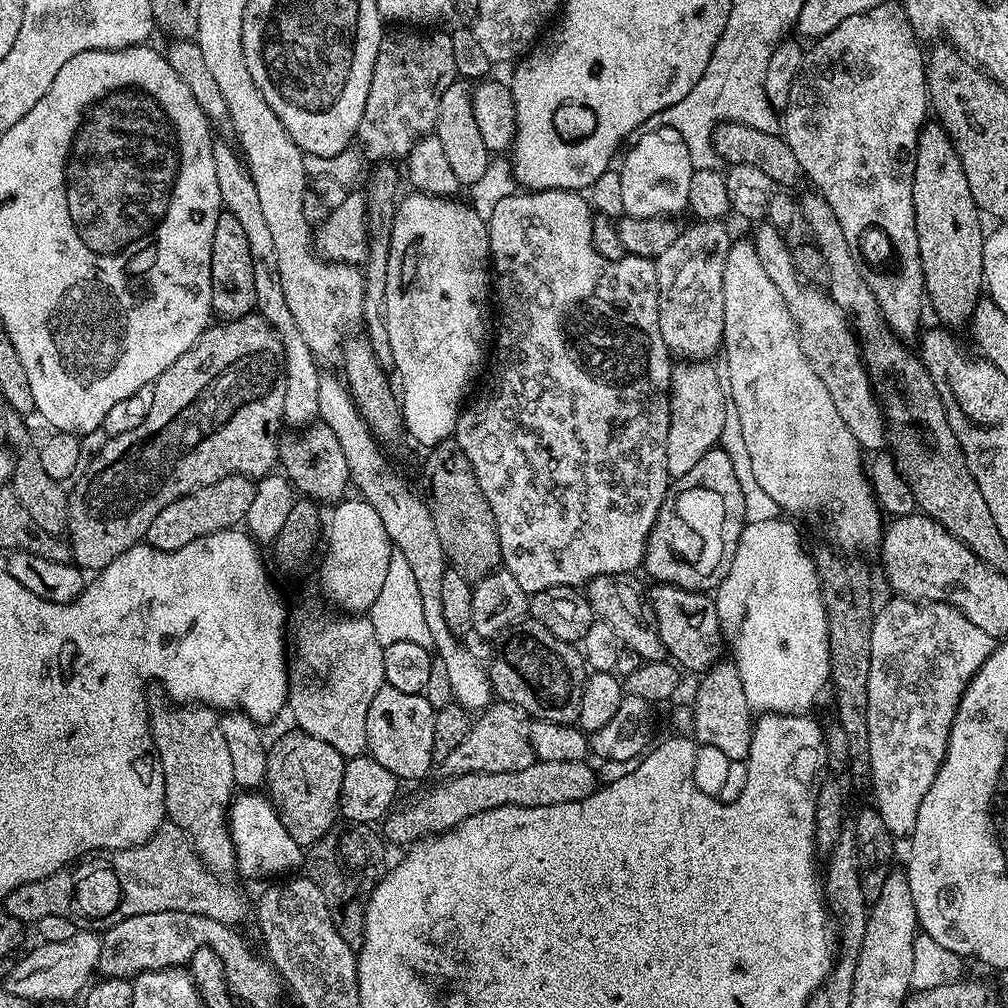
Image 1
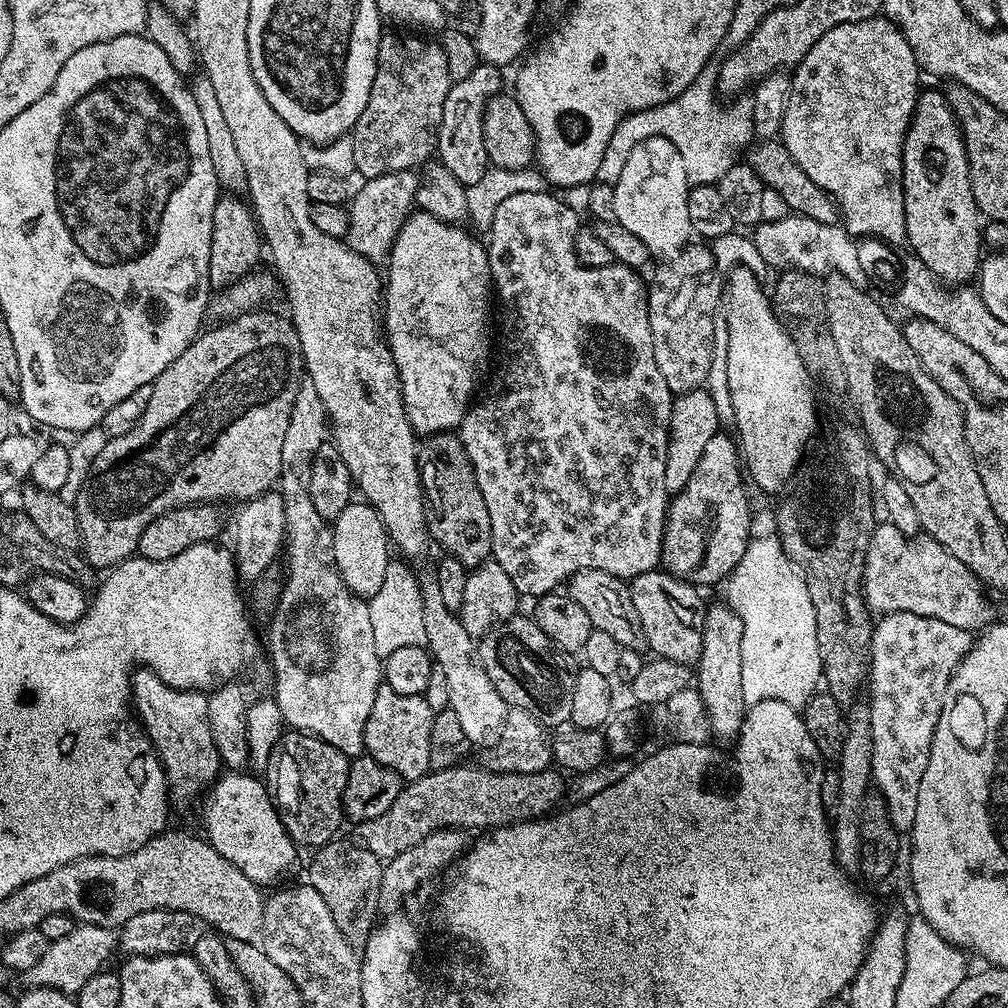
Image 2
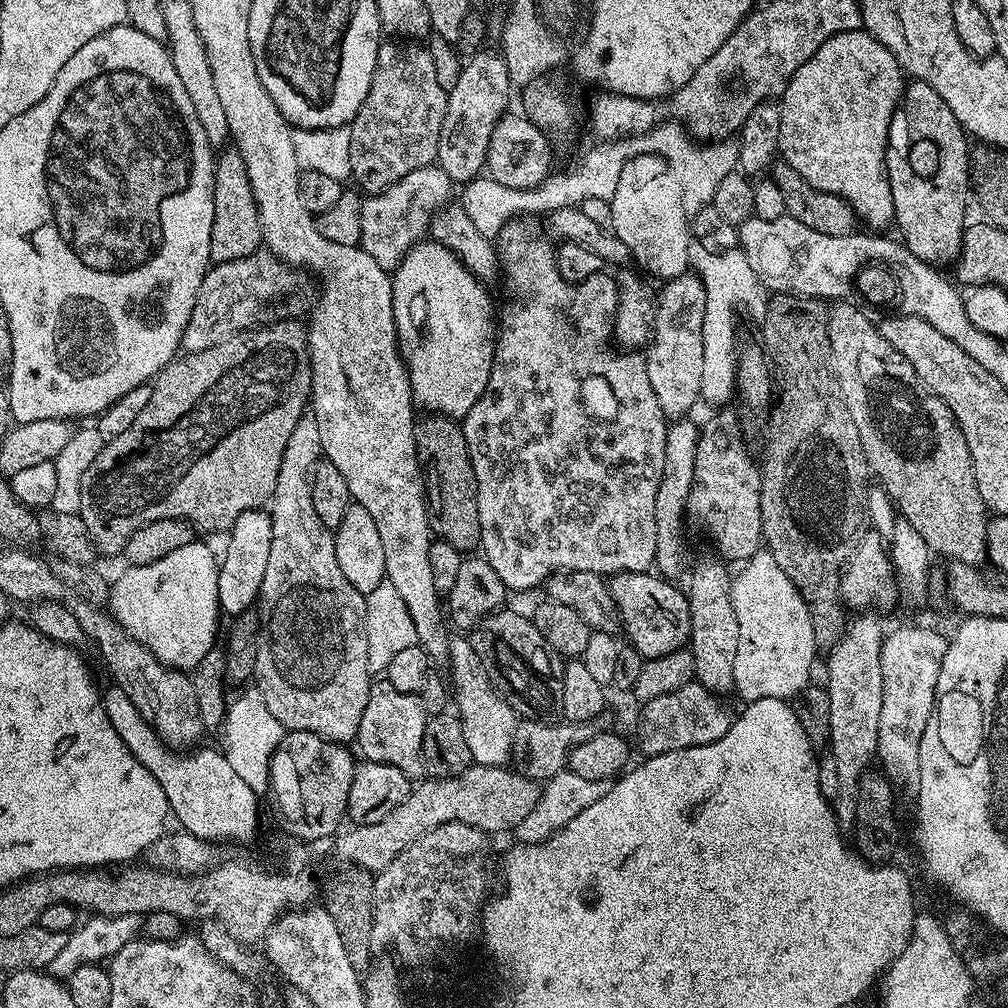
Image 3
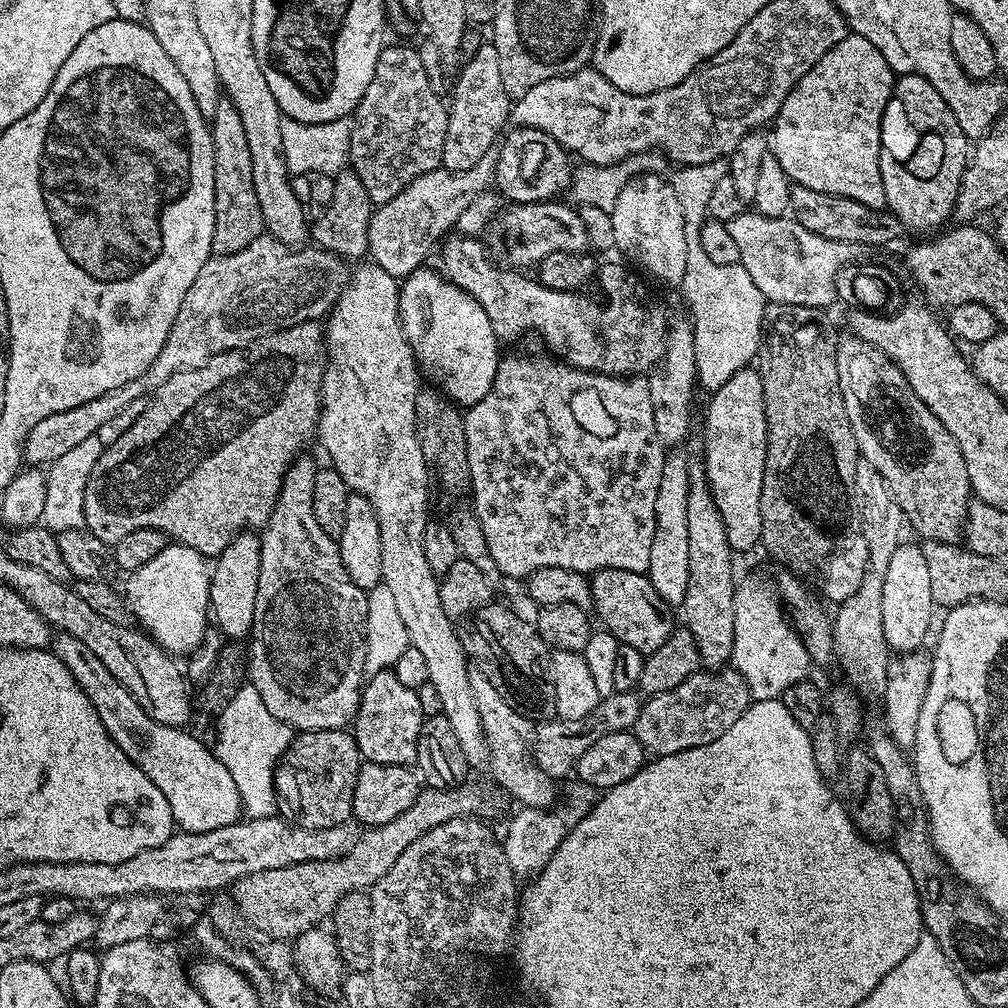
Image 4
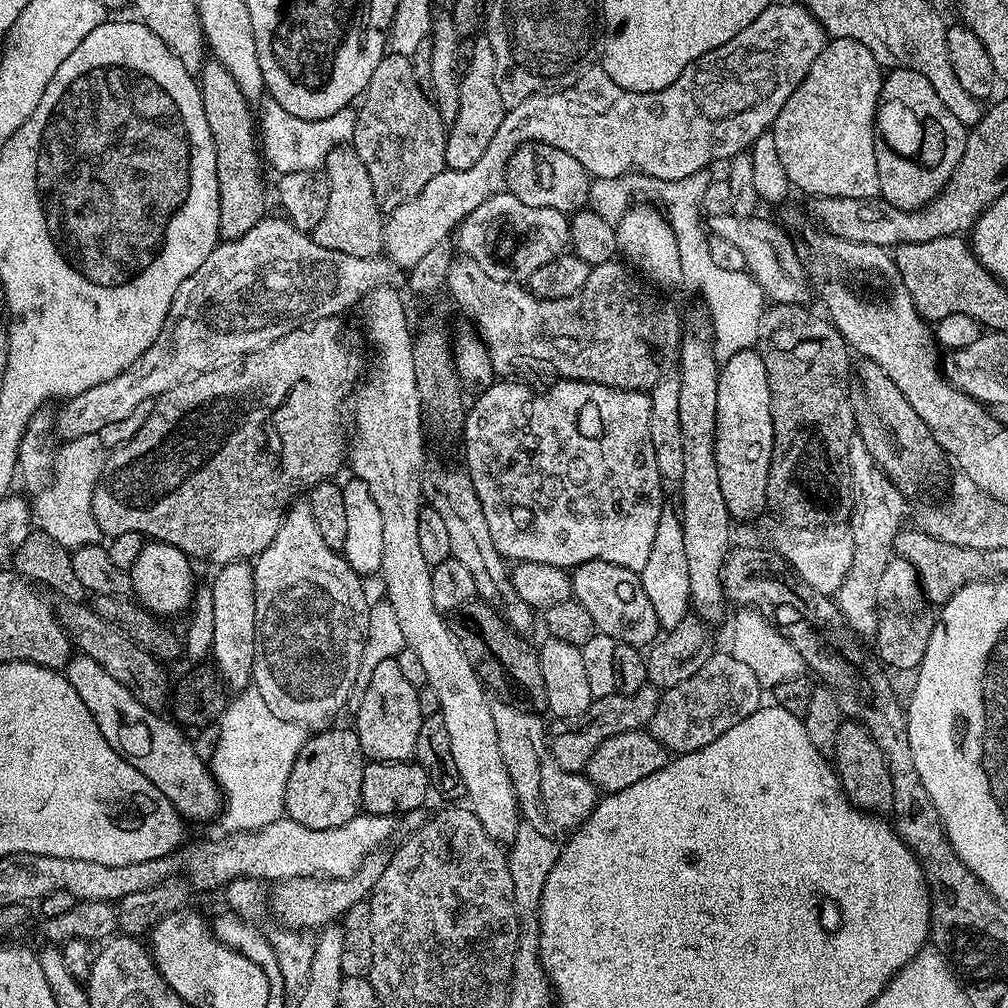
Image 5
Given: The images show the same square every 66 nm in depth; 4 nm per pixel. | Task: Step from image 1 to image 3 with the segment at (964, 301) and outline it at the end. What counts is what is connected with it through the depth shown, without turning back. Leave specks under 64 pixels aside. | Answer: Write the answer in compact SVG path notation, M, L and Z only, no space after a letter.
M912 80L900 97L900 105L892 115L888 131L886 170L890 194L894 194L895 227L900 227L899 239L918 258L929 264L939 265L939 260L955 261L960 255L968 216L968 143L964 128L954 118L954 110L942 102L942 94L921 80Z

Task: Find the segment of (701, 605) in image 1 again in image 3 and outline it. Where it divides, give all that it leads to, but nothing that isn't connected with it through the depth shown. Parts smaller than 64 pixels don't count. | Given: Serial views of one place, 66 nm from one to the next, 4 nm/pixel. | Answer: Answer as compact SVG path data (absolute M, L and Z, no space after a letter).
M618 572L608 580L608 589L622 625L623 635L628 635L627 643L638 649L645 660L662 658L662 654L670 654L674 650L685 647L692 639L692 622L688 597L683 591L675 588L671 579L659 574L647 572Z

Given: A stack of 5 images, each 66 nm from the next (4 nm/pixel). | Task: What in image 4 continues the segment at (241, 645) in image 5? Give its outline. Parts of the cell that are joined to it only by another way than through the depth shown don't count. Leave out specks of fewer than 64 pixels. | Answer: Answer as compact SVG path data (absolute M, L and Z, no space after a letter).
M245 530L232 540L226 550L215 557L210 568L212 585L208 602L215 627L225 637L240 640L249 635L254 622L254 598L258 598L258 570L262 566L261 537L255 531Z

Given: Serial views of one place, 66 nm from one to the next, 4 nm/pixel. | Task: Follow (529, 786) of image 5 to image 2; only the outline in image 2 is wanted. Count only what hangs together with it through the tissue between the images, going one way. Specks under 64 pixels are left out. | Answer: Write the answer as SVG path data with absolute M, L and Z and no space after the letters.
M421 575L418 581L422 594L422 622L426 625L426 647L432 653L435 667L440 668L446 677L446 690L450 693L448 707L458 714L458 723L469 745L493 744L508 716L508 703L502 694L498 694L498 690L494 690L494 682L490 682L490 674L486 674L486 666L482 666L477 641L466 634L459 615L446 606L442 593L438 591L435 575Z

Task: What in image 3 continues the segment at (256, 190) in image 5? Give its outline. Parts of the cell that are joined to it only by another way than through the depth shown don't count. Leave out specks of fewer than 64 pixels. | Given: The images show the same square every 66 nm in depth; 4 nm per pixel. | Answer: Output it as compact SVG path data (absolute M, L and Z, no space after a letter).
M235 146L225 147L215 157L214 167L214 226L210 230L210 254L215 263L222 264L261 251L262 226L258 222L254 190L246 174L246 162L239 149Z

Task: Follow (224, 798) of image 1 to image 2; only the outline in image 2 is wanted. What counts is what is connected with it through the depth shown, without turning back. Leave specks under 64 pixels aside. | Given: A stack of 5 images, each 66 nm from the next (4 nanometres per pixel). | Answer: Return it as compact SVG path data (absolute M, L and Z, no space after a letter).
M137 667L131 677L130 704L151 747L156 747L156 752L160 755L158 764L164 770L171 799L175 803L177 800L184 804L196 795L199 797L216 783L222 772L220 755L214 746L214 734L210 734L208 696L200 690L170 686L162 682L162 678L158 678L152 668Z

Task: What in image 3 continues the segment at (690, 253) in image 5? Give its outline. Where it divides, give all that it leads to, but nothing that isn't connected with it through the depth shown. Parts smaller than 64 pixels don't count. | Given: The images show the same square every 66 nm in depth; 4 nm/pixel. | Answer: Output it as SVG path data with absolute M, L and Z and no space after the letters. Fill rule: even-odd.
M661 122L651 128L649 132L636 136L636 144L632 144L632 148L628 148L628 152L636 152L636 148L640 148L640 155L652 153L655 156L663 157L672 170L680 168L680 176L678 172L679 199L684 204L686 212L691 214L711 205L714 194L718 190L719 184L722 183L722 178L726 178L726 174L737 171L739 146L737 141L732 138L712 142L707 146L697 146L690 139L683 123L668 123ZM739 248L732 254L734 261L728 258L718 259L709 257L709 262L702 263L697 273L706 290L706 312L702 324L702 377L700 397L710 408L722 408L731 396L735 395L736 362L738 347L736 348L736 310L742 302L752 300L760 290L759 280L753 272L750 262Z

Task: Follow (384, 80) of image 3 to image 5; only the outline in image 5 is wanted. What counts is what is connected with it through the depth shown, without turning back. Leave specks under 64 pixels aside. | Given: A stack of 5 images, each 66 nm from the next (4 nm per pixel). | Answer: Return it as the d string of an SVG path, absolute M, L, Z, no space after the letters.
M389 51L364 89L358 104L354 138L350 147L362 158L366 174L374 186L374 198L385 213L393 212L402 202L410 202L438 173L445 171L448 133L435 103L418 82L411 59Z

